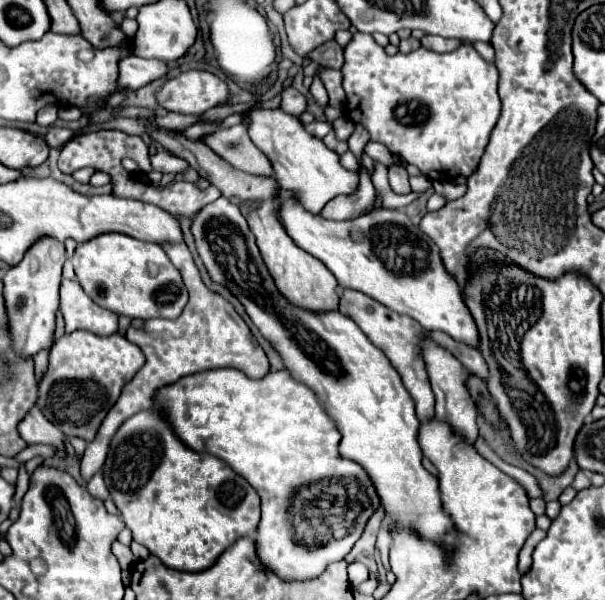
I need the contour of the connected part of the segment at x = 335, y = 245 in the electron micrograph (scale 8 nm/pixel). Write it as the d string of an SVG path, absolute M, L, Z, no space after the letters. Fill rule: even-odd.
M284 200L280 218L290 238L316 256L336 276L340 288L358 290L386 308L418 320L426 330L442 330L472 348L480 346L476 322L462 300L456 278L444 268L440 250L402 210L374 208L354 220L336 222L310 216L294 200Z

